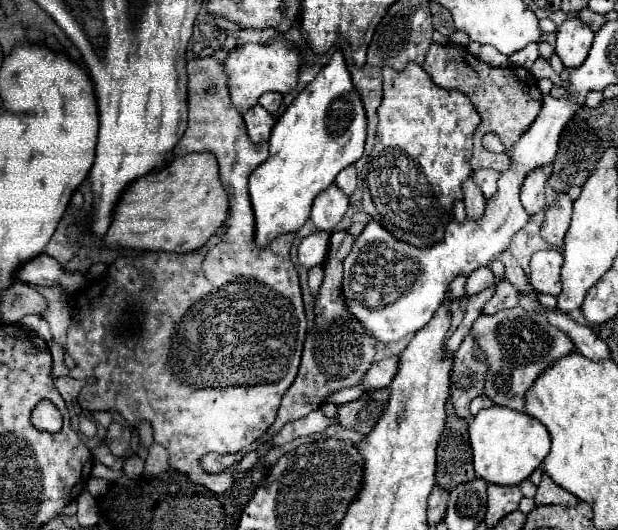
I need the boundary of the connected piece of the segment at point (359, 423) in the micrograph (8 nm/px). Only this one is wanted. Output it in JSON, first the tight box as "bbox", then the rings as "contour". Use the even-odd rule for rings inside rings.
{"bbox":[337,388,391,434],"contour":[[[379,388],[379,390],[367,392],[365,396],[361,396],[355,402],[341,404],[337,422],[343,428],[353,428],[361,434],[369,434],[375,428],[377,418],[387,410],[389,396],[391,396],[389,388]],[[377,412],[379,412],[379,416],[377,416]]]}

